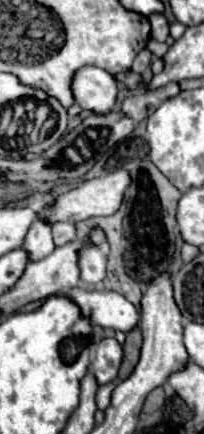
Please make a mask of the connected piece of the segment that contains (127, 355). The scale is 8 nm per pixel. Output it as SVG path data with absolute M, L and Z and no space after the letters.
M133 328L127 334L127 340L123 344L123 364L121 364L119 376L117 376L119 382L125 380L133 372L133 368L135 368L135 364L139 360L139 352L141 352L141 330Z

